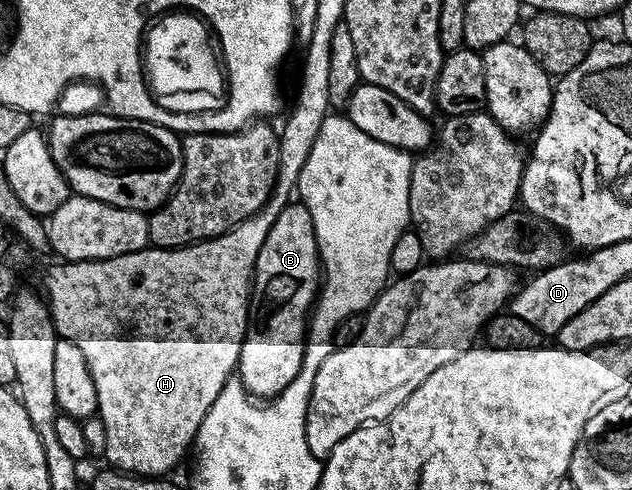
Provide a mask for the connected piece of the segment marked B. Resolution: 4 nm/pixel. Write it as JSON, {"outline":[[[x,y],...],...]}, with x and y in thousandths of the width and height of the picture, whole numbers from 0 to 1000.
{"outline":[[[475,414],[453,416],[441,447],[435,447],[400,545],[394,600],[399,669],[381,702],[372,755],[396,812],[440,810],[460,773],[473,765],[483,731],[486,649],[497,629],[509,573],[508,518],[502,512],[489,429]]]}

